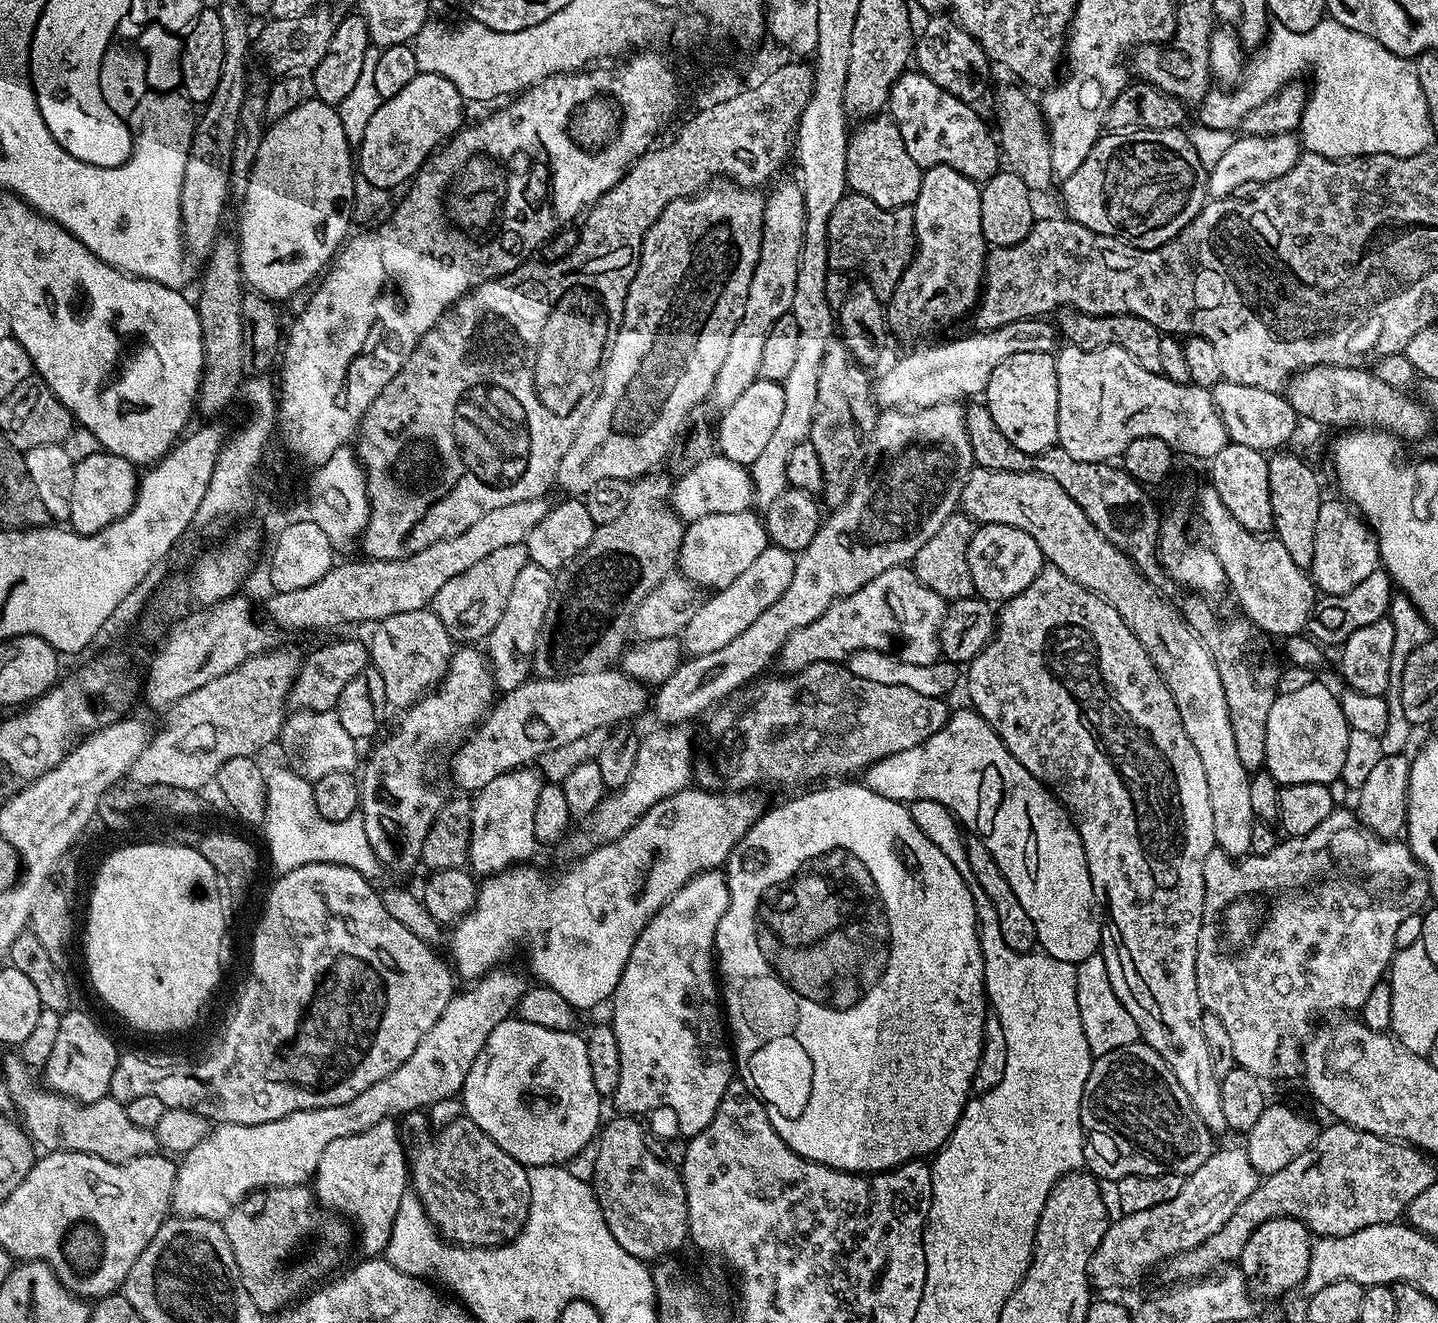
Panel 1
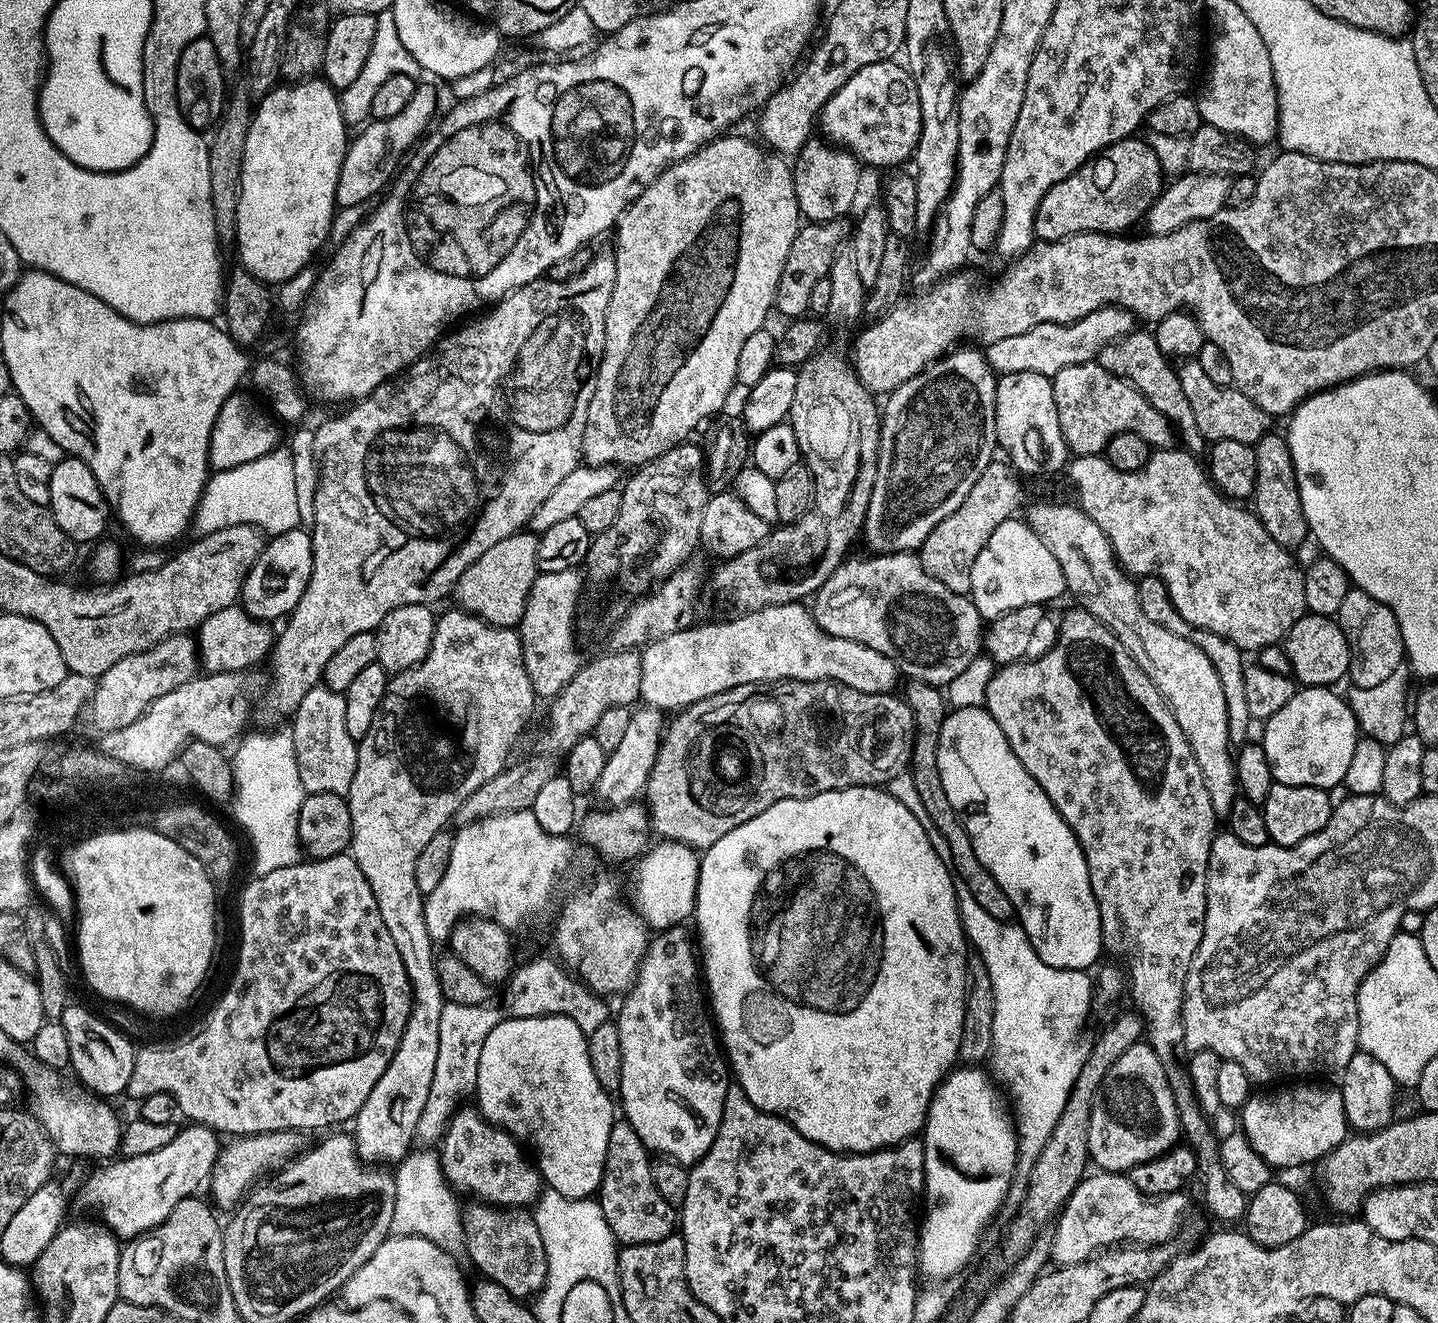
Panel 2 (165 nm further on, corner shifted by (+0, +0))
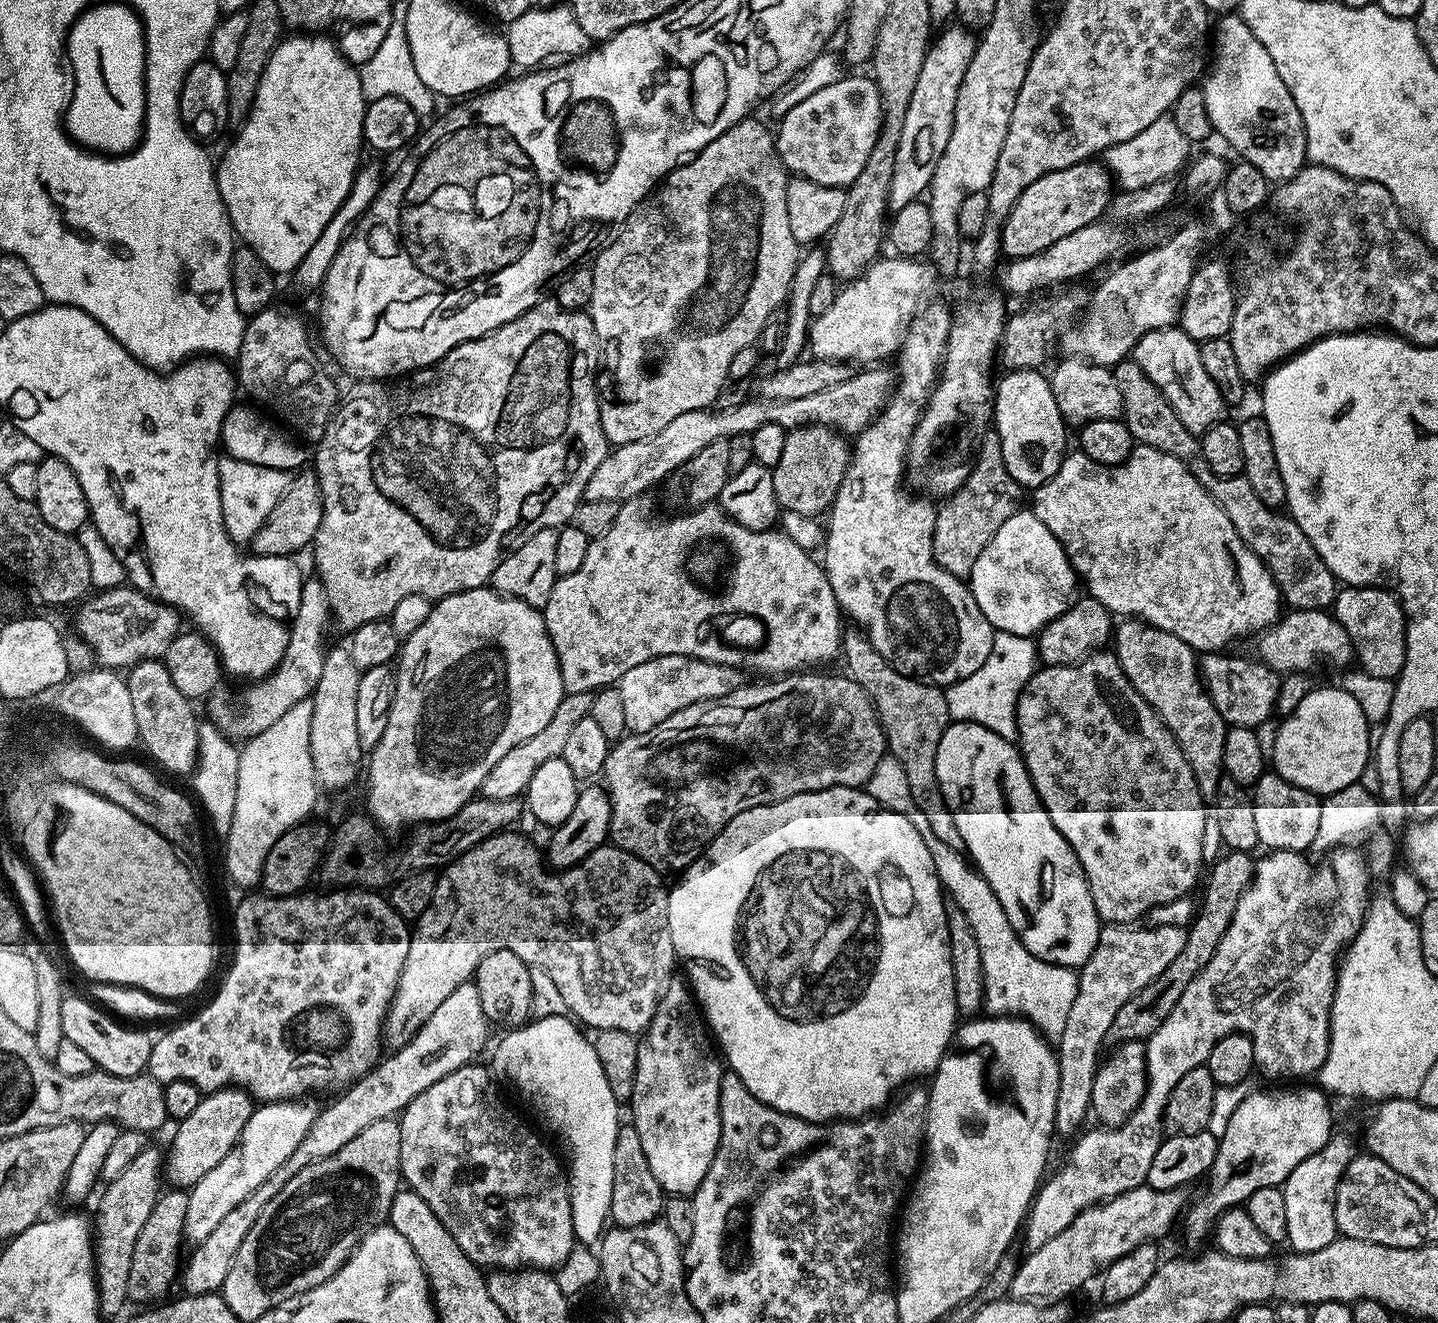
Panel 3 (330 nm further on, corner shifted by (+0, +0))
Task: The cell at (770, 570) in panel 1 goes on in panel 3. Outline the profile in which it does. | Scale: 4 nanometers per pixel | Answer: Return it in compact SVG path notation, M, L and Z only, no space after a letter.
M659 656L650 662L642 662L642 666L626 670L624 677L618 681L627 731L654 730L686 706L730 694L745 683L744 676L745 673L739 668L706 662L693 656Z

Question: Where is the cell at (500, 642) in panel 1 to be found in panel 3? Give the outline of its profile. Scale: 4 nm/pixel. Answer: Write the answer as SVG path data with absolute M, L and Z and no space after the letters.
M645 494L623 501L614 526L610 526L610 530L606 530L606 534L602 534L598 539L589 540L582 566L578 566L574 574L559 577L554 590L550 590L550 602L546 609L548 633L558 654L558 666L562 670L565 693L595 693L601 688L615 685L624 677L626 670L634 670L634 666L642 666L642 662L650 662L659 656L693 656L706 662L747 670L749 673L765 672L765 677L768 678L779 678L801 670L812 670L817 666L828 666L824 664L841 655L842 613L821 561L817 557L815 560L812 557L815 555L809 549L798 546L798 542L791 540L782 530L746 530L746 526L738 526L738 522L730 519L715 503L697 507L695 510L681 511L684 512L681 516L672 516L669 520L656 520L655 514L652 513L652 498L651 495Z

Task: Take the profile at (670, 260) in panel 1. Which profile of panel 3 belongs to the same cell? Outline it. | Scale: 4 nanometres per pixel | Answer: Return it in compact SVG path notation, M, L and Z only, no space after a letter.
M745 118L739 120L737 124L722 133L718 138L714 138L714 142L707 144L701 152L697 152L695 156L689 158L685 164L675 168L673 172L665 176L643 200L637 204L636 209L624 219L623 224L619 225L618 231L608 240L607 244L599 251L591 269L594 276L593 296L590 305L590 315L592 317L592 324L596 327L596 342L598 345L598 360L604 368L608 371L608 376L601 375L598 380L598 395L600 398L600 421L602 422L602 430L606 434L609 445L615 446L617 444L625 444L626 442L638 442L638 438L650 438L650 434L658 434L658 430L662 430L662 426L678 418L678 414L686 414L690 410L698 410L699 408L711 409L717 403L716 399L720 396L720 391L723 390L724 384L729 383L728 371L730 370L730 362L734 358L734 354L738 354L738 350L743 348L753 347L757 342L756 339L760 336L760 331L768 324L768 319L772 316L772 311L776 307L783 305L788 298L788 291L790 290L790 282L794 278L794 270L798 266L802 255L801 245L797 244L794 234L790 231L790 217L786 214L786 186L790 179L789 172L782 166L782 162L776 153L776 141L770 128L767 128L760 120L752 120L753 118Z

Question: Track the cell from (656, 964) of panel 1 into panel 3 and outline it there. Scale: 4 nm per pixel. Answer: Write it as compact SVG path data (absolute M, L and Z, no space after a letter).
M669 980L650 1026L639 1037L638 1070L634 1074L630 1123L638 1130L646 1162L650 1162L650 1174L658 1178L661 1190L669 1196L691 1197L698 1190L702 1178L706 1178L706 1170L710 1170L710 1162L714 1162L716 1147L720 1144L722 1060L701 1013L697 1011L698 1004L689 985L680 980Z

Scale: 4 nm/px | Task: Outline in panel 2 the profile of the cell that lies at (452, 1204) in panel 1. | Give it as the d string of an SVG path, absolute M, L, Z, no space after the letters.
M472 1202L462 1212L464 1247L467 1259L476 1263L481 1277L502 1285L514 1298L535 1297L544 1289L548 1259L542 1246L542 1234L531 1211L501 1208L495 1204Z

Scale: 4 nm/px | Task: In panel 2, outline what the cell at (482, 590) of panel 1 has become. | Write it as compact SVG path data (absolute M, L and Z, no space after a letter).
M531 530L515 532L510 538L502 538L495 546L490 546L478 562L471 564L458 578L454 586L454 597L461 609L479 620L485 620L499 628L516 628L526 610L526 598L530 586L534 586L538 575L539 535Z

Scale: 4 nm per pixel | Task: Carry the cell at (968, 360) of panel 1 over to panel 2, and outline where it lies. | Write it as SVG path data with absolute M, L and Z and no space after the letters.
M1110 307L1094 310L1072 324L1039 324L1034 326L1034 330L1026 330L1026 334L1014 334L1010 338L1002 338L1002 342L987 345L988 364L1000 376L1033 372L1051 378L1066 370L1066 366L1095 361L1107 344L1114 344L1133 332L1132 323L1132 313L1124 308Z

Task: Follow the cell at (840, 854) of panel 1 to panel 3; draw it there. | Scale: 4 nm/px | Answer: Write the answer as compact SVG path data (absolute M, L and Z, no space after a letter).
M827 788L817 792L798 794L777 804L758 806L738 814L713 838L700 859L688 865L681 876L684 877L676 885L674 883L671 885L668 894L668 925L670 926L670 938L674 942L676 959L682 968L688 971L687 983L702 1009L703 1019L706 1021L727 1067L736 1072L738 1078L742 1078L746 1090L750 1090L750 1094L754 1094L754 1098L758 1098L763 1104L774 1110L809 1120L815 1124L827 1124L833 1120L854 1120L879 1113L893 1099L894 1094L899 1093L909 1082L919 1081L916 1080L919 1076L927 1077L936 1071L940 1060L948 1053L958 1027L956 995L954 994L954 966L948 945L948 908L946 907L946 893L940 887L940 879L934 870L934 858L930 858L930 850L926 850L926 842L922 842L922 834L918 834L918 830L914 830L914 825L910 823L908 816L891 812L888 808L881 808L880 803L868 791L860 788Z

